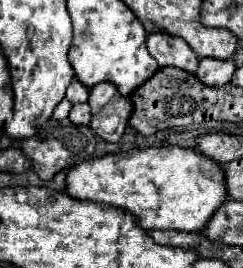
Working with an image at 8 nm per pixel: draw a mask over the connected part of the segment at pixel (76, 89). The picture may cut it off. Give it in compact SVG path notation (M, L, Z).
M74 80L68 90L66 90L66 98L72 102L72 104L78 104L78 102L86 102L88 100L88 88L84 84L80 84L78 80Z

